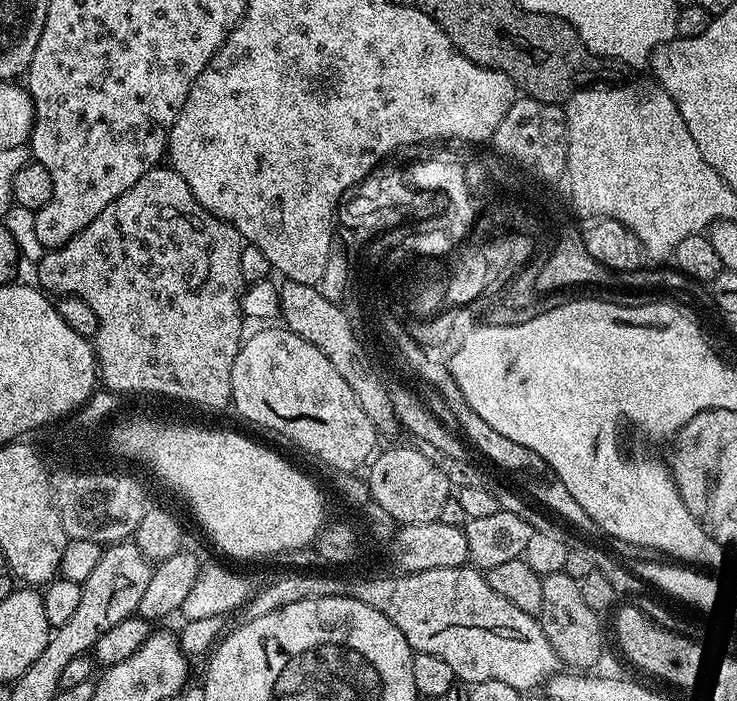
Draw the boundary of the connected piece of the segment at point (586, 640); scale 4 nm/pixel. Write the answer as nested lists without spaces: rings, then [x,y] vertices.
[[[552,572],[541,579],[542,600],[538,609],[538,619],[546,642],[560,659],[561,665],[572,670],[592,670],[604,656],[604,628],[600,625],[601,613],[596,608],[586,606],[580,593],[580,585],[565,572]]]

